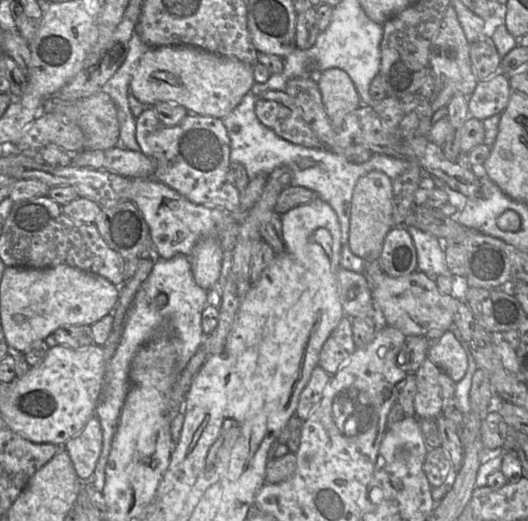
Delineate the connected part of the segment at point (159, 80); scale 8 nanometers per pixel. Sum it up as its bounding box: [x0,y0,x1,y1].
[130,45,255,119]

